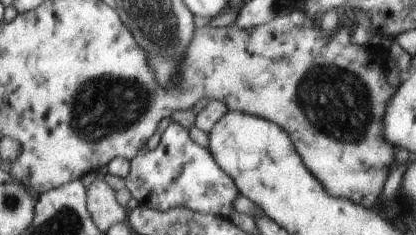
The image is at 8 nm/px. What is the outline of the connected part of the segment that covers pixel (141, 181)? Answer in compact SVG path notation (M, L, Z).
M171 122L159 136L155 149L139 152L130 161L125 185L141 206L167 211L175 207L187 207L201 215L228 218L235 211L233 201L239 191L234 181L217 165L206 147L197 145L189 130L177 122Z

